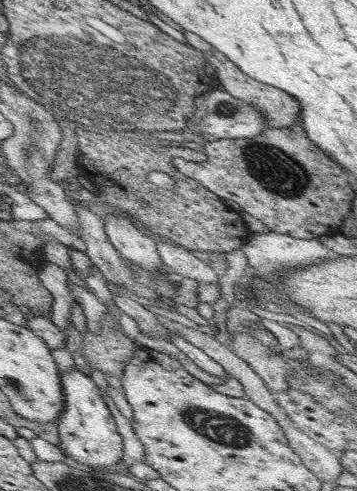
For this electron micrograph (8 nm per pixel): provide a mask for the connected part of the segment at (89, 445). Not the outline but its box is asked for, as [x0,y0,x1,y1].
[58,371,125,470]

